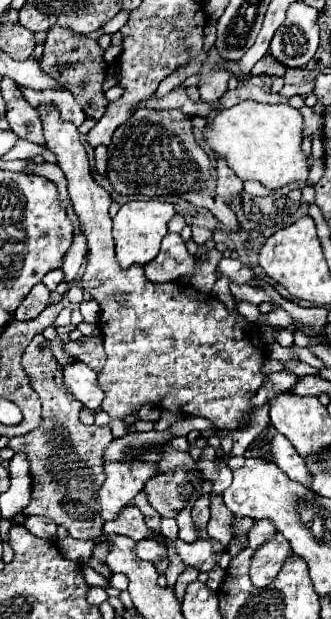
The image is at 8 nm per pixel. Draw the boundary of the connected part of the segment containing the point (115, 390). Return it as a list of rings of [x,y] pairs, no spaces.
[[[44,105],[38,109],[38,113],[44,125],[46,147],[58,157],[58,165],[66,173],[74,213],[82,219],[88,239],[88,263],[82,275],[82,289],[88,291],[100,305],[98,327],[104,333],[106,351],[106,365],[98,373],[98,383],[106,391],[102,411],[106,411],[110,419],[124,419],[126,415],[136,413],[140,407],[149,405],[161,410],[206,417],[218,429],[238,429],[252,409],[252,395],[256,395],[266,379],[262,373],[262,365],[266,361],[266,343],[262,341],[260,327],[248,321],[240,321],[244,317],[238,313],[238,309],[228,309],[214,295],[198,293],[192,285],[152,283],[146,279],[140,265],[122,269],[114,255],[112,219],[108,215],[112,199],[108,191],[100,187],[90,175],[86,149],[80,143],[76,125],[62,121],[54,105]]]

